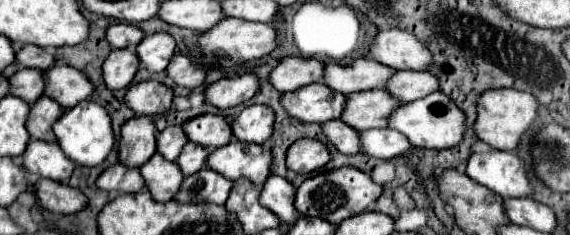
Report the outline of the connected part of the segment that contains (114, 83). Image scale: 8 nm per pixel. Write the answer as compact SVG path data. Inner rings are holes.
M126 48L112 50L102 66L102 76L104 76L106 86L110 90L128 88L138 72L138 66L140 66L140 60L136 52L126 50Z

